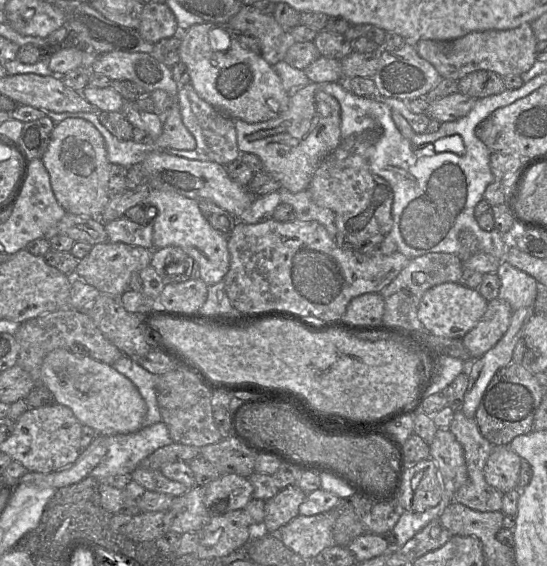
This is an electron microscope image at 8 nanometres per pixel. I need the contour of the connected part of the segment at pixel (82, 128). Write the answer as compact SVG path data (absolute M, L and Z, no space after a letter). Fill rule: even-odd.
M66 118L55 123L42 156L57 202L68 213L99 218L111 198L108 188L111 163L105 141L95 126L80 118Z

